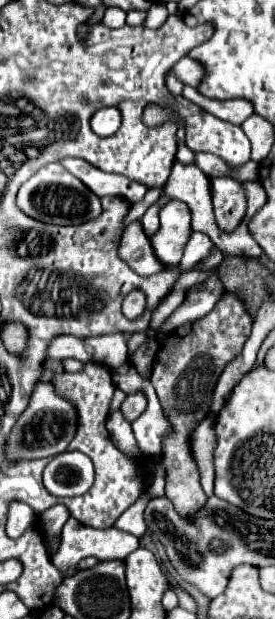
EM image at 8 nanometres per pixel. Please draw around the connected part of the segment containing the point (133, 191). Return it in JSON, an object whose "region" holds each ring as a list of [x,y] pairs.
{"region":[[[65,157],[59,161],[71,175],[75,175],[77,179],[81,179],[97,197],[123,197],[127,199],[127,203],[139,203],[143,201],[147,192],[147,187],[123,175],[111,175],[111,173],[103,173],[95,167],[91,167],[87,161],[83,159],[75,159],[75,157]]]}

